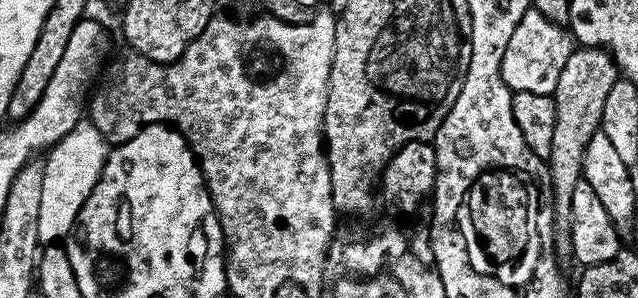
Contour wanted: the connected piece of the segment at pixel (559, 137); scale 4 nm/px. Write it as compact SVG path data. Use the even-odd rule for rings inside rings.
M577 48L573 50L558 85L553 91L555 101L555 123L550 157L546 161L552 178L552 208L556 214L556 254L560 257L572 253L572 206L574 189L584 178L586 145L600 128L602 111L605 109L607 94L620 78L615 59L603 48Z

